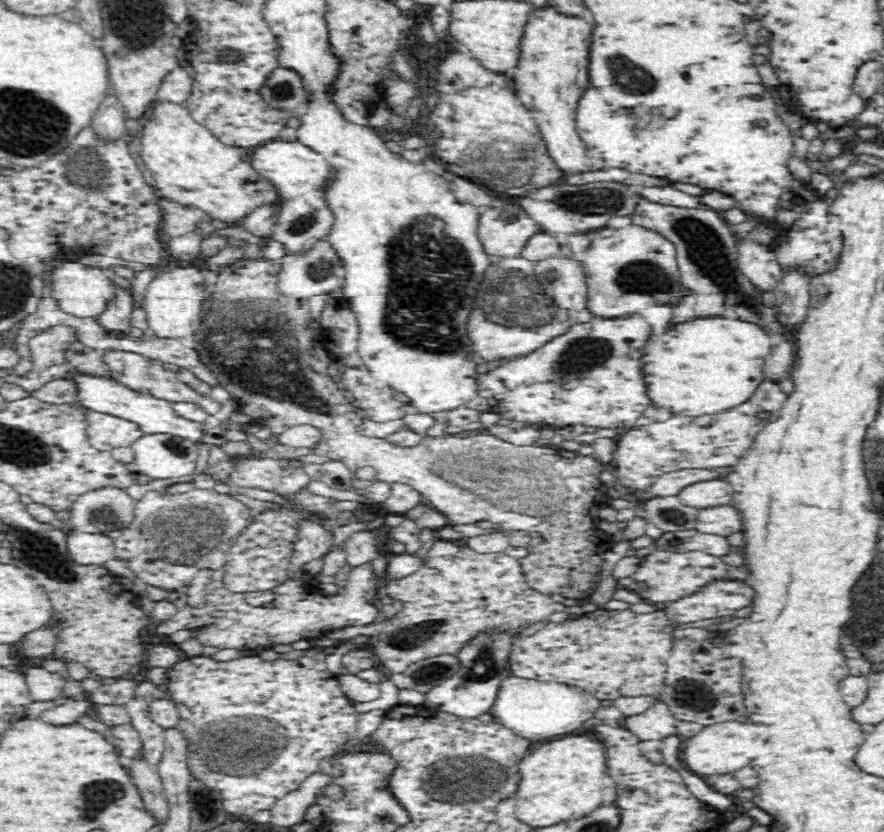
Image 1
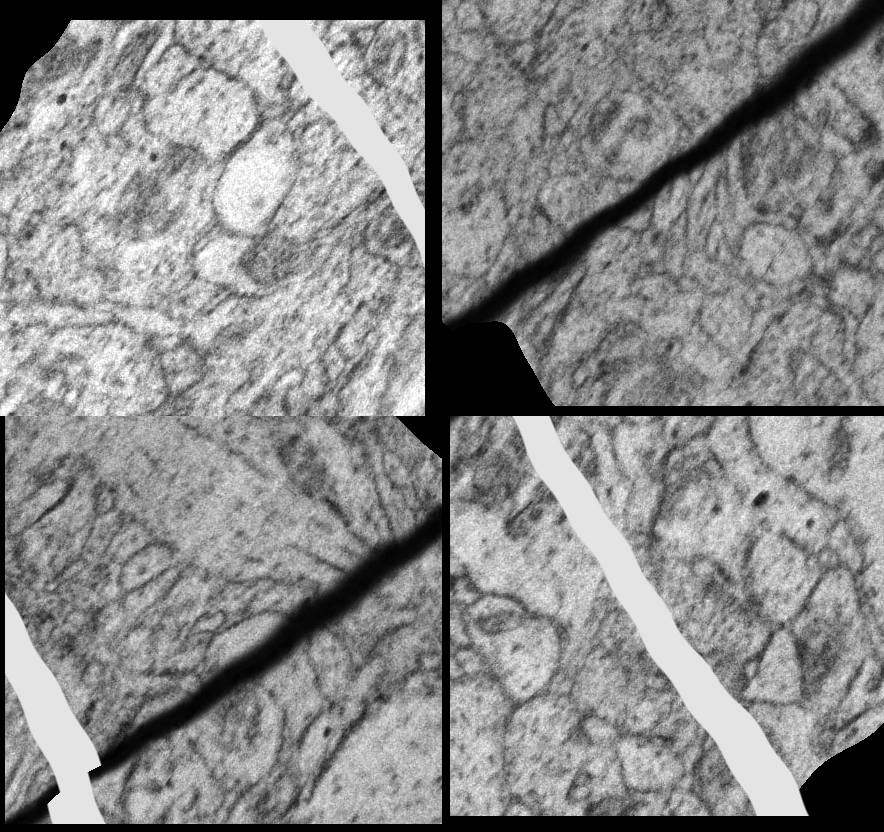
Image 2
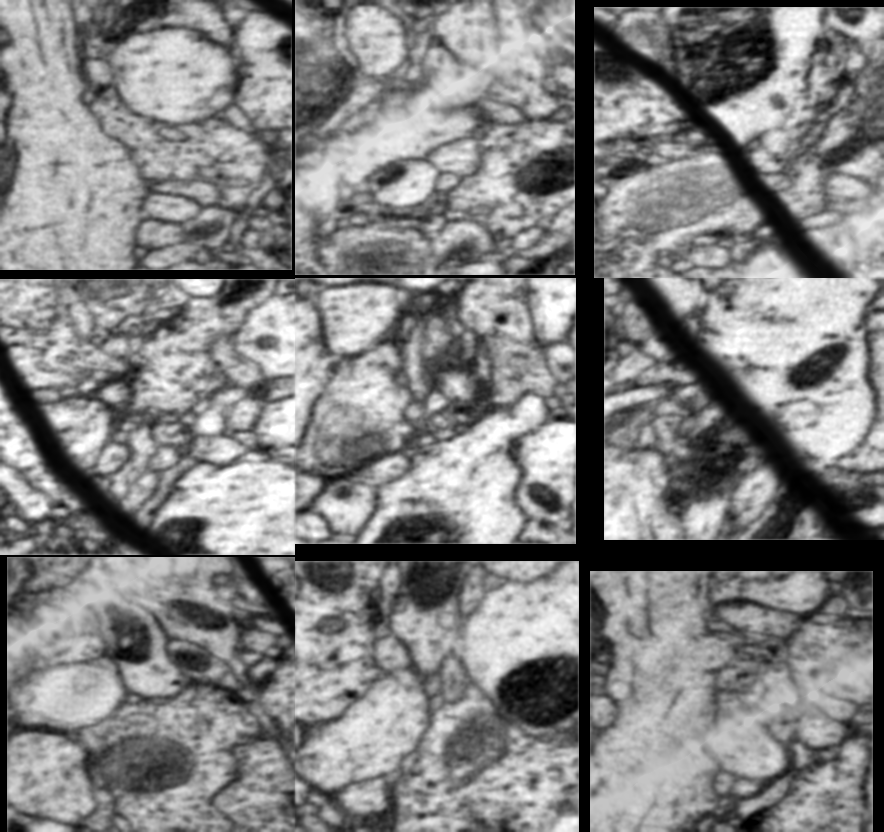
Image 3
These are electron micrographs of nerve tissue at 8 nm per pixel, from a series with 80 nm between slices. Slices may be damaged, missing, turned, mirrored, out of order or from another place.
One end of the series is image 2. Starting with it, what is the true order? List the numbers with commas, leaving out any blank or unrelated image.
2, 3, 1

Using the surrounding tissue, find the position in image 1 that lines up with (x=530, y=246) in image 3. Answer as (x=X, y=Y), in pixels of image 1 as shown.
(x=41, y=521)

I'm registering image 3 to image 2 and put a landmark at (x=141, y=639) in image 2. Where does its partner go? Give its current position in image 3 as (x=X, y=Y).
(x=227, y=165)

